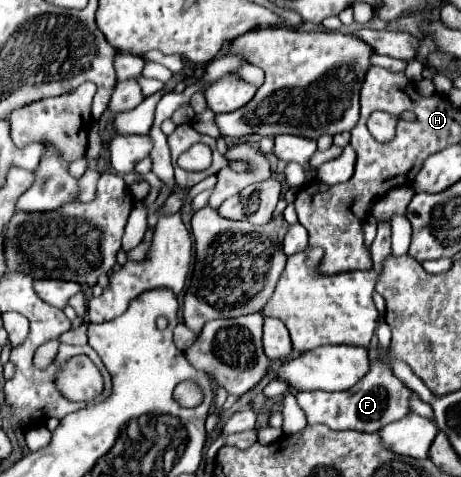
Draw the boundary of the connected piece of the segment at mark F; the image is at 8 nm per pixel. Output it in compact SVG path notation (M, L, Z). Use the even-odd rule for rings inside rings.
M369 349L369 353L375 353L375 357L371 357L371 369L367 371L367 375L351 389L341 391L341 393L327 393L327 391L299 391L297 403L299 407L305 411L307 421L313 423L323 423L329 429L341 431L341 429L355 429L355 431L369 431L369 433L377 433L379 429L383 429L385 425L399 421L403 417L407 417L411 413L409 407L409 399L413 395L413 391L399 381L393 371L379 359L377 349Z

